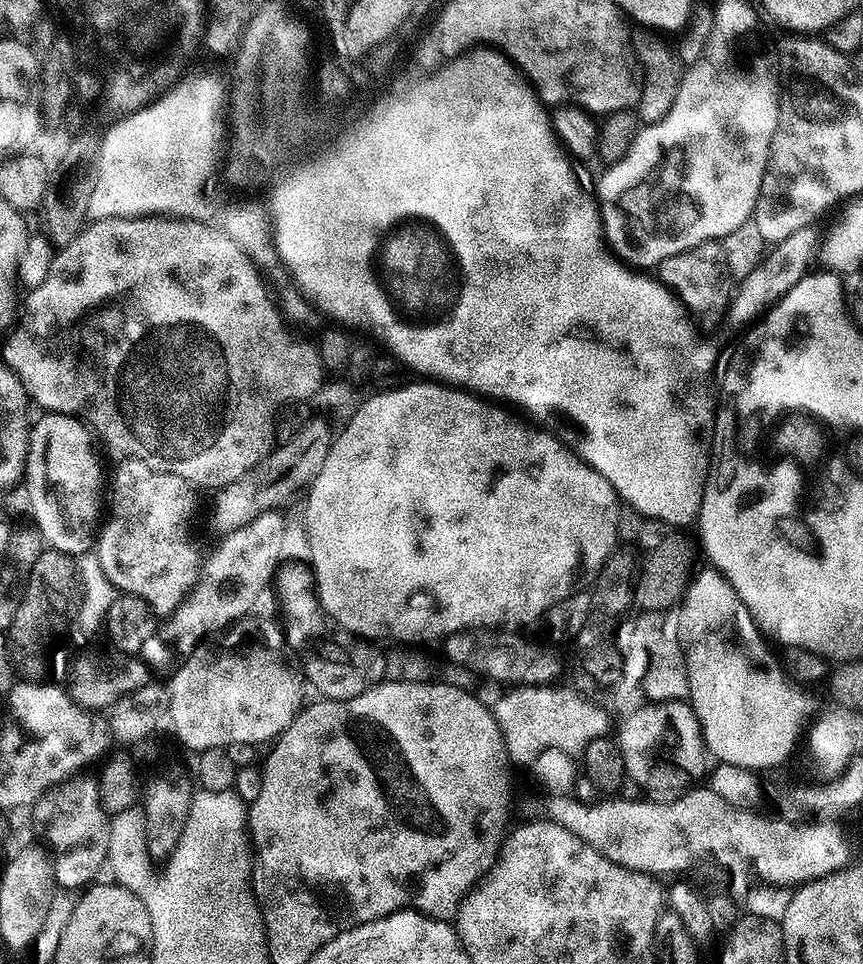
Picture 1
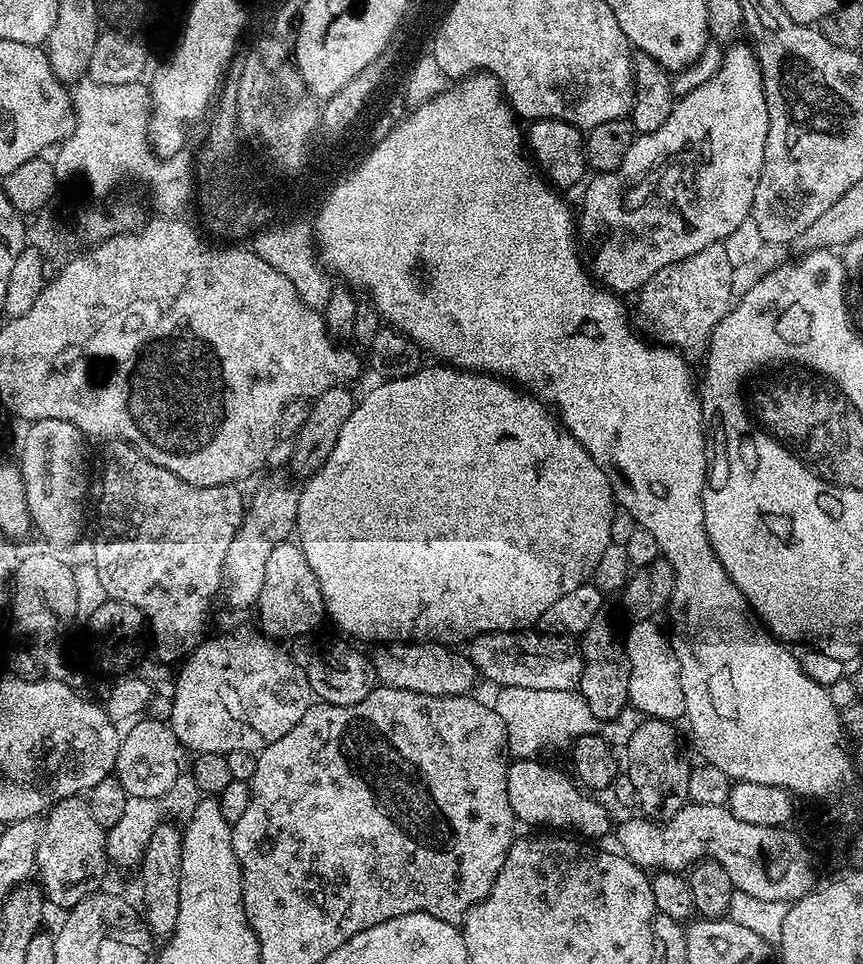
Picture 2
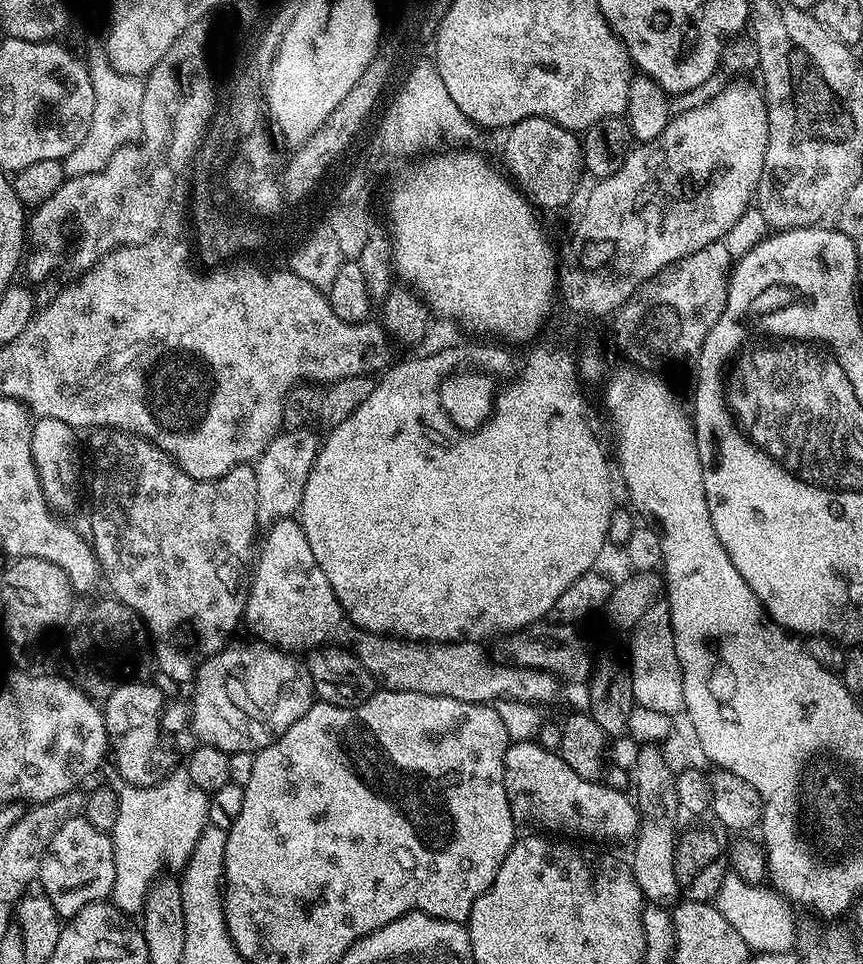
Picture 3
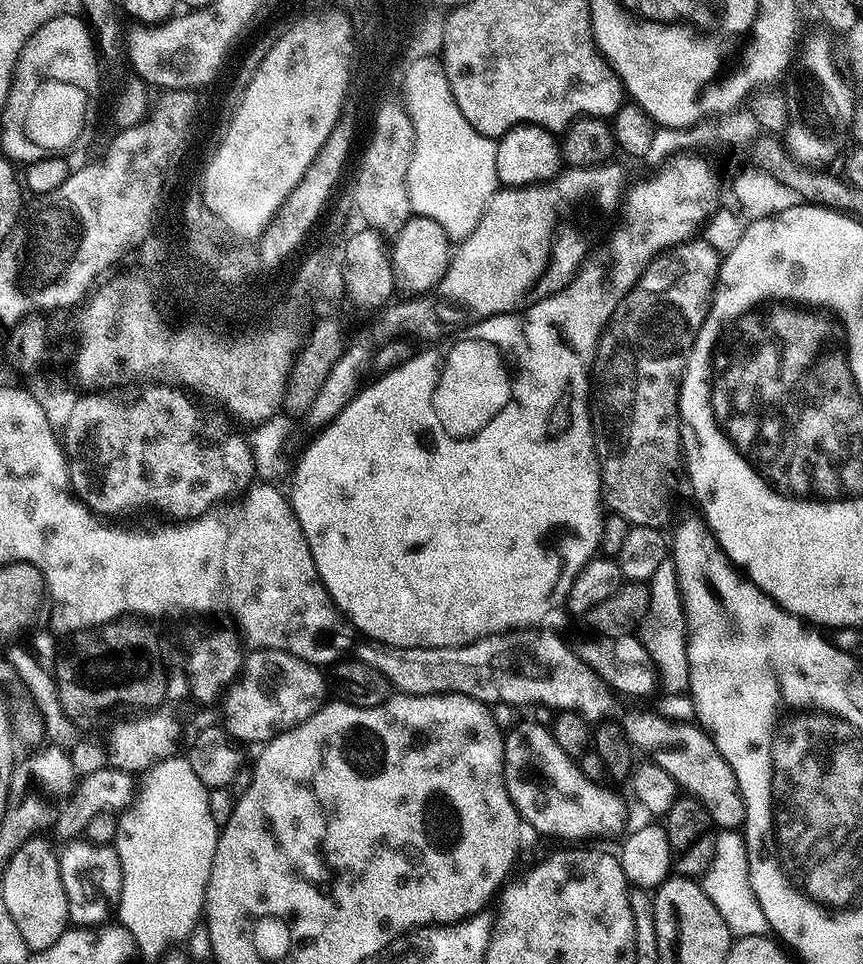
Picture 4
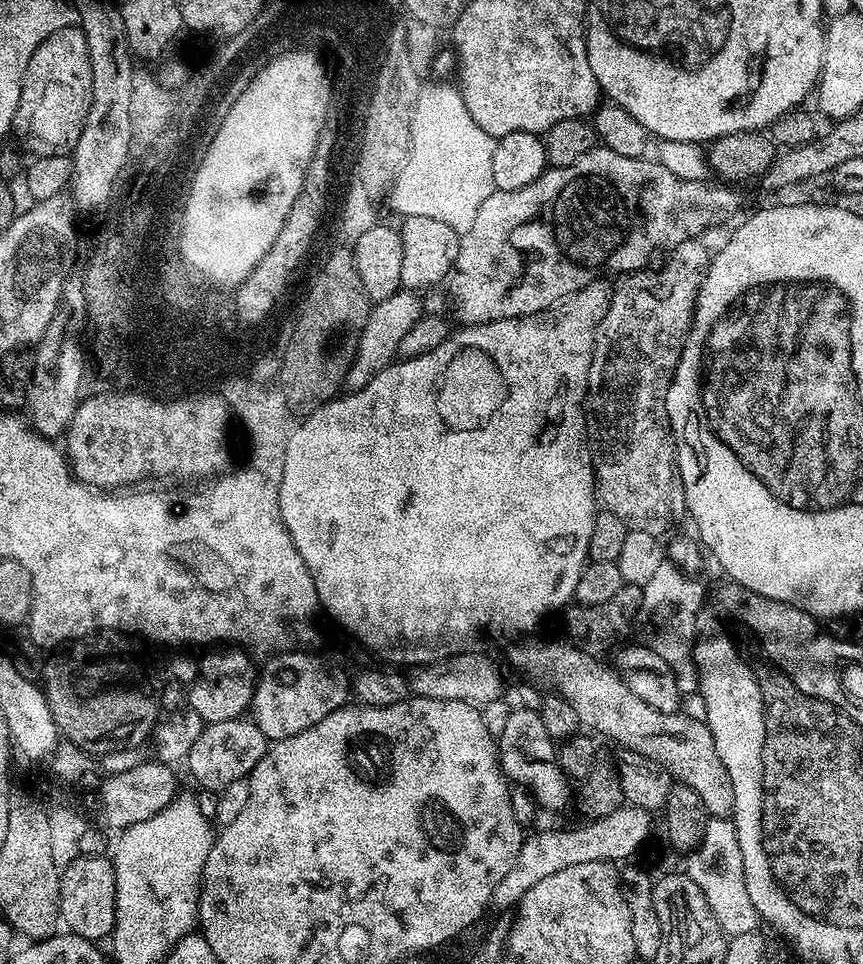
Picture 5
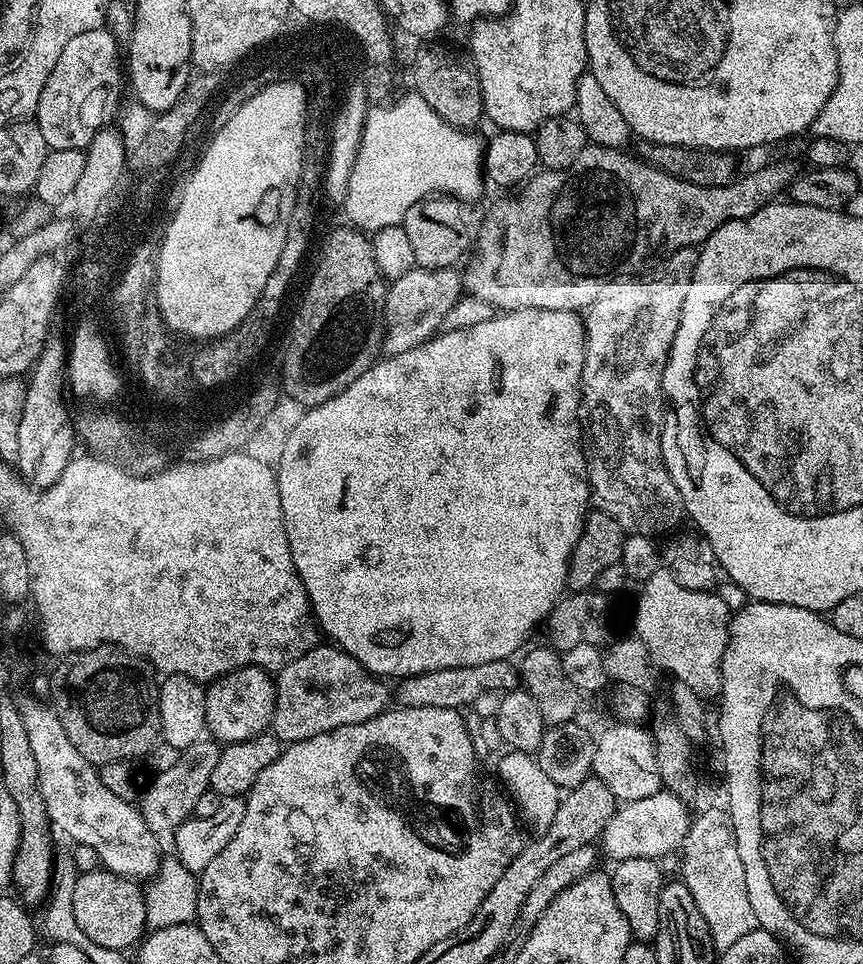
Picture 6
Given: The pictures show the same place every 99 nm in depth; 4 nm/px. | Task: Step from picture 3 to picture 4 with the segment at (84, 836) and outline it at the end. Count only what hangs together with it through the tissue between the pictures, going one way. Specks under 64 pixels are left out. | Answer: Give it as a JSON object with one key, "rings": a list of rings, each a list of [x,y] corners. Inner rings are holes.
{"rings":[[[80,838],[58,852],[62,886],[68,899],[68,919],[76,926],[99,926],[113,915],[122,890],[122,868],[115,847]]]}

